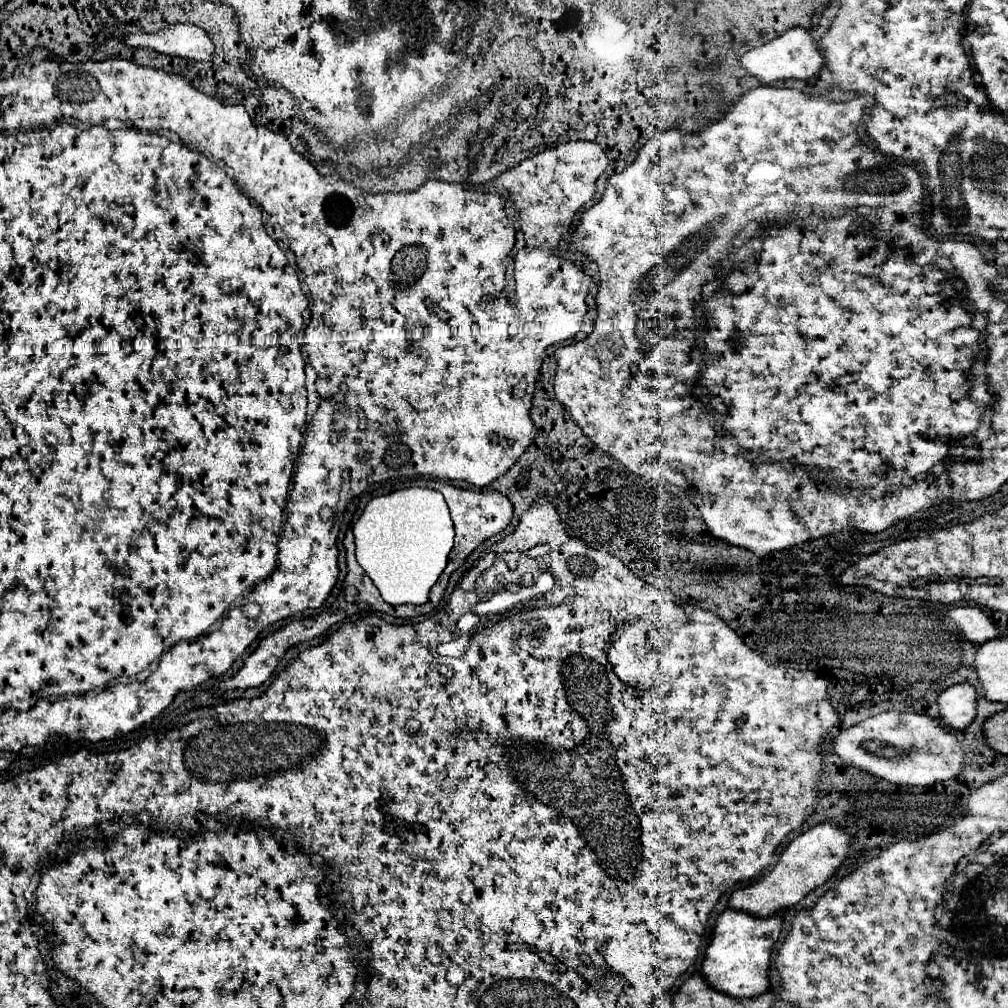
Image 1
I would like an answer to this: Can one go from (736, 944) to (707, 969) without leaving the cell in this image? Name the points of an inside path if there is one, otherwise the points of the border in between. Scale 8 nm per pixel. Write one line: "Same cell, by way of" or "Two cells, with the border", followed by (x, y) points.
Same cell, by way of (727, 965)

